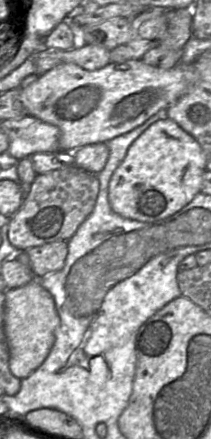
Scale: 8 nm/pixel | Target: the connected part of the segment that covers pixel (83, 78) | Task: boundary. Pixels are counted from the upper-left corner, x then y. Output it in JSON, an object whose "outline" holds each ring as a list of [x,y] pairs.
{"outline":[[[130,58],[122,63],[109,62],[96,70],[85,70],[74,63],[66,63],[39,76],[36,82],[20,89],[20,100],[27,114],[59,128],[59,150],[74,152],[93,143],[107,142],[143,124],[161,109],[170,107],[191,86],[191,64],[180,62],[172,68],[162,69]]]}

